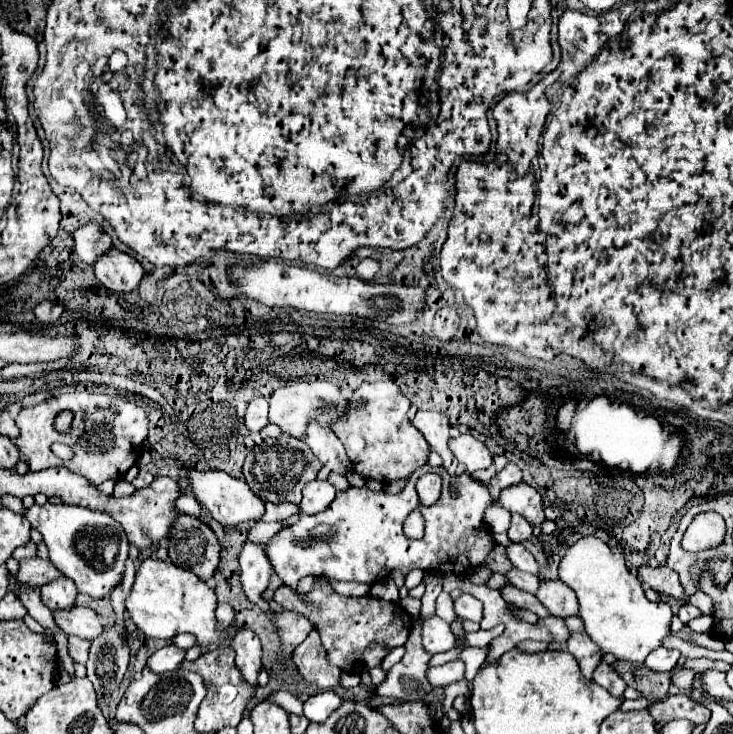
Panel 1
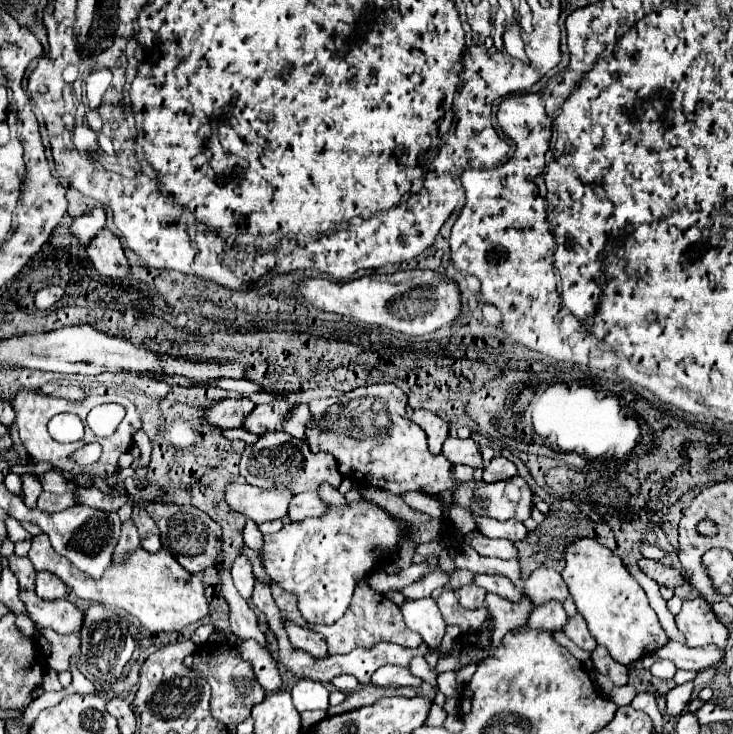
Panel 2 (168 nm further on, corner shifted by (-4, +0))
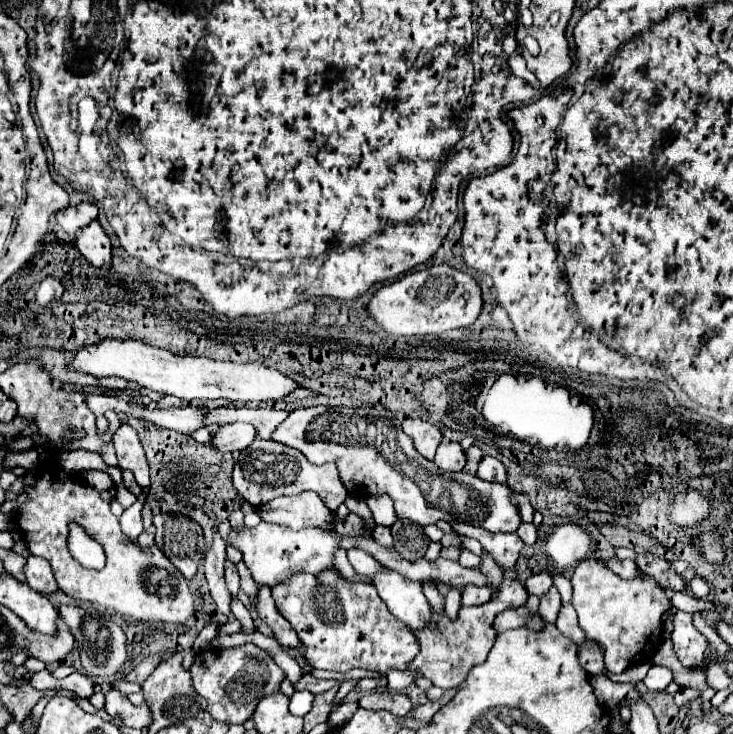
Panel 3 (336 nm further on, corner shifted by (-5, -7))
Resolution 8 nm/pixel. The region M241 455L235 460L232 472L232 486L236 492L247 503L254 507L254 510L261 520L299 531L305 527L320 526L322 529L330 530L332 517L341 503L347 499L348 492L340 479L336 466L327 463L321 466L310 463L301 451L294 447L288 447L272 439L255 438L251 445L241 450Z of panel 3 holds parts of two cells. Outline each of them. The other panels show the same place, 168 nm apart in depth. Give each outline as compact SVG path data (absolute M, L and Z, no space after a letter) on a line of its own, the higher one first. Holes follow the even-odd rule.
M255 438L251 445L241 450L232 472L232 486L251 506L257 507L280 496L294 496L302 491L311 491L322 498L331 512L336 511L347 499L348 492L340 479L336 466L327 463L321 466L310 463L301 451L272 439Z
M302 491L294 496L280 496L254 507L254 510L262 521L293 531L312 526L330 530L335 514L325 506L322 498L311 491Z

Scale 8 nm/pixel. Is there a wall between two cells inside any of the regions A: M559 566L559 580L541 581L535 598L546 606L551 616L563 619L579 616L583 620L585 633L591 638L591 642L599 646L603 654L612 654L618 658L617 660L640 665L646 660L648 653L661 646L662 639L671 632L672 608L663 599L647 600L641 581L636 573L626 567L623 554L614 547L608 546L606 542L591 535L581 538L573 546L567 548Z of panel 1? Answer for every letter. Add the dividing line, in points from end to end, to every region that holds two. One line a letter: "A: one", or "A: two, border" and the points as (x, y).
A: two, border (559, 580), (563, 581), (577, 598), (579, 615)

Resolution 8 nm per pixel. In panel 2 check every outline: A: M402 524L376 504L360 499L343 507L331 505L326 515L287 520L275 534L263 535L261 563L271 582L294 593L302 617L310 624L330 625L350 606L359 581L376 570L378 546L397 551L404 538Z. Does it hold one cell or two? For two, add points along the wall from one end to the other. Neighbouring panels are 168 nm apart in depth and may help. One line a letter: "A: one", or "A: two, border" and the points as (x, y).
A: one

